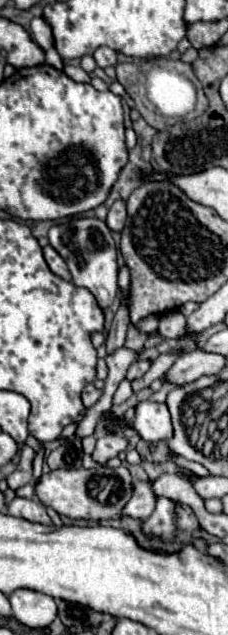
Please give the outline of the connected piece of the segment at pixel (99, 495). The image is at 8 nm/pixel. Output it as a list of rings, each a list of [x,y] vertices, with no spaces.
[[[126,467],[110,469],[68,469],[68,471],[50,471],[44,473],[40,483],[36,485],[36,497],[42,505],[52,507],[56,513],[66,515],[70,519],[120,519],[124,505],[130,501],[134,489],[134,477]]]

